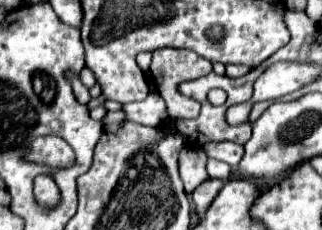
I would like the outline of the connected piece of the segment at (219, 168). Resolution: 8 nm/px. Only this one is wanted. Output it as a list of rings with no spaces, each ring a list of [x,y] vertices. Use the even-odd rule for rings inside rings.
[[[208,158],[206,170],[208,170],[210,176],[220,178],[220,180],[226,180],[230,176],[230,166],[224,164],[224,162],[220,162],[220,160],[214,160],[214,158]]]

